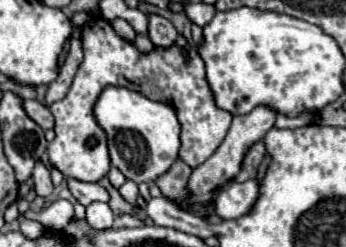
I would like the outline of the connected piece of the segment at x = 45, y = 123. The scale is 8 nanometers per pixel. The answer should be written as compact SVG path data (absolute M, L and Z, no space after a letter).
M23 100L23 110L27 112L27 116L37 122L43 130L53 128L53 116L49 112L49 108L37 100Z

